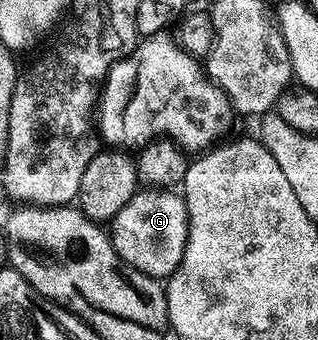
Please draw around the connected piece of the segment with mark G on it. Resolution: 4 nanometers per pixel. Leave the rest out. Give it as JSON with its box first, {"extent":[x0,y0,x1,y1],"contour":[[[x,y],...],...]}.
{"extent":[111,191,185,279],"contour":[[[163,191],[160,197],[141,197],[137,205],[131,202],[126,204],[129,209],[122,207],[125,213],[118,211],[116,217],[112,218],[113,233],[111,229],[111,240],[113,248],[120,260],[129,265],[134,265],[134,270],[140,271],[154,279],[165,279],[176,272],[177,267],[173,261],[180,265],[181,260],[177,258],[177,253],[184,255],[185,246],[181,244],[181,207],[177,205],[177,199],[173,201],[177,193],[173,191]]]}

